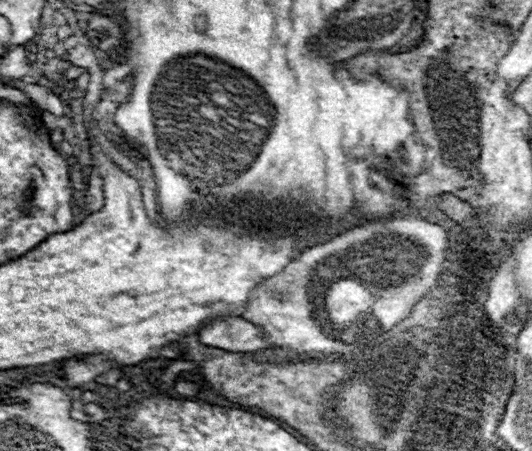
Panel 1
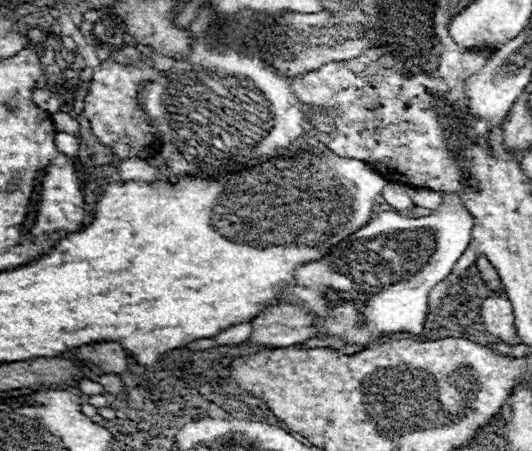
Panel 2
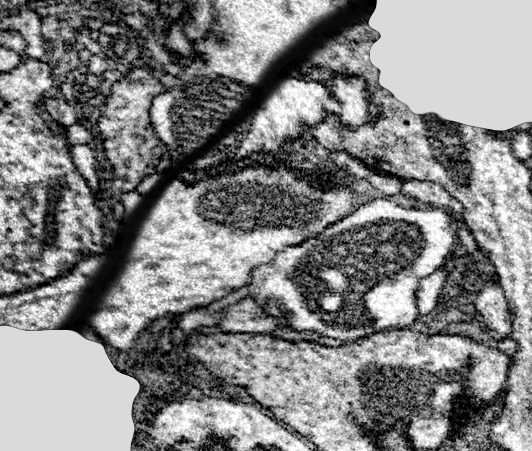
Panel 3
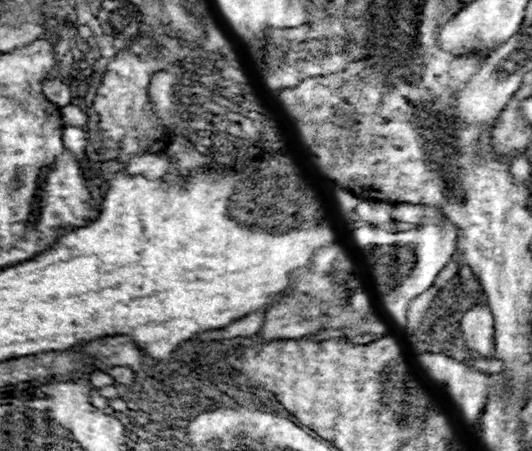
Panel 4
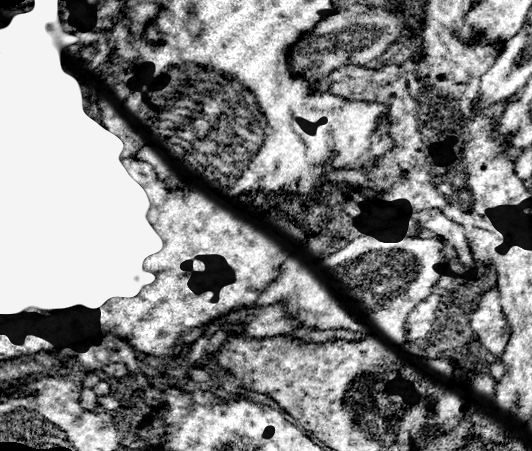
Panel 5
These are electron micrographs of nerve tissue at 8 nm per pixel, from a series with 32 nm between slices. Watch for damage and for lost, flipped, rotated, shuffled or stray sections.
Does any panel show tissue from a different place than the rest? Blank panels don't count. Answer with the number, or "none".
none

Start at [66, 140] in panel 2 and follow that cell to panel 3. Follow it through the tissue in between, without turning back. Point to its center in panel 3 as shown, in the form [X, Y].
[82, 157]

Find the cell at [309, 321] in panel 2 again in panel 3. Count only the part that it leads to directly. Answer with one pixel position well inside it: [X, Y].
[245, 318]

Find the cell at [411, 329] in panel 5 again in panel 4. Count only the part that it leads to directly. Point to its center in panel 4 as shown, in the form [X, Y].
[418, 307]

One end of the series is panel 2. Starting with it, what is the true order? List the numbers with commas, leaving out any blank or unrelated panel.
2, 4, 3, 5, 1

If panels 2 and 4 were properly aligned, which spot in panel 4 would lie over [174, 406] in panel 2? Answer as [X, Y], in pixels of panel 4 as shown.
[187, 397]

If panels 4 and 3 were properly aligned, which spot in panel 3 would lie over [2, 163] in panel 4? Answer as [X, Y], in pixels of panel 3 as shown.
[12, 178]

